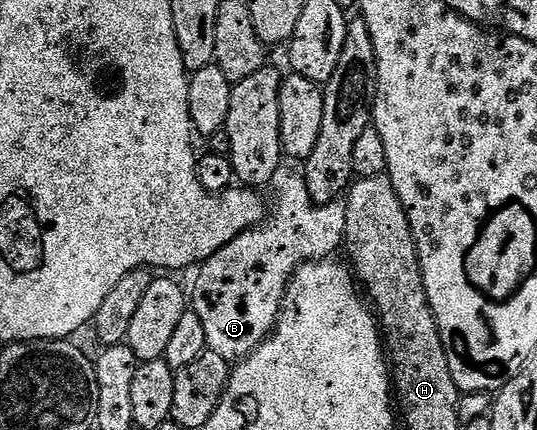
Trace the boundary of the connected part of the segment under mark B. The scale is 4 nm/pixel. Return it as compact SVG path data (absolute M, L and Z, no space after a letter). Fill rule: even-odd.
M302 179L291 180L279 192L280 208L273 212L273 219L266 226L260 226L231 243L229 252L231 260L223 264L223 268L211 268L203 276L203 281L195 288L195 305L193 311L200 319L205 330L207 348L230 362L242 362L269 339L281 319L285 301L289 292L279 288L274 292L271 283L275 276L271 272L298 273L308 262L323 262L339 247L344 247L347 239L347 213L339 206L320 206L309 194L306 183Z

